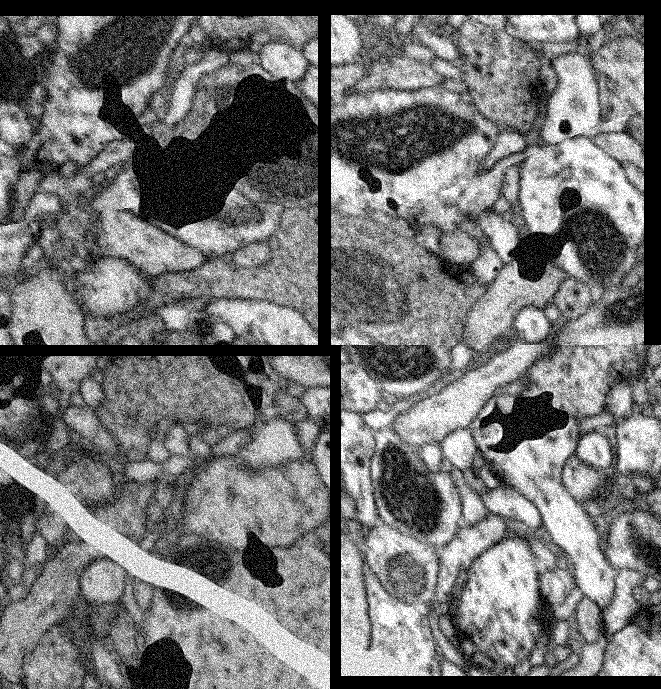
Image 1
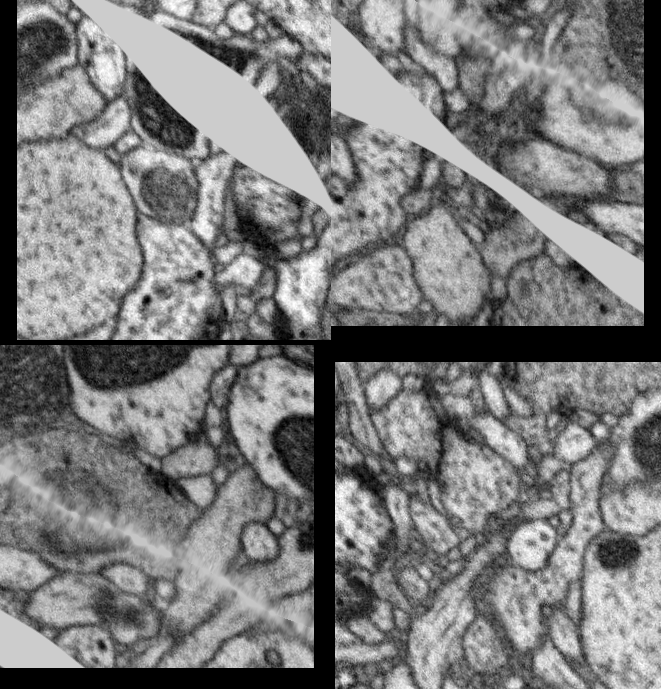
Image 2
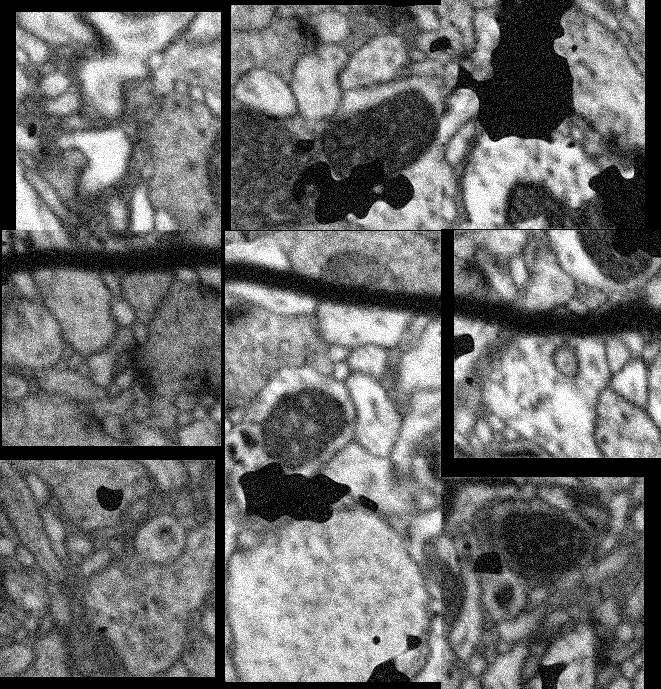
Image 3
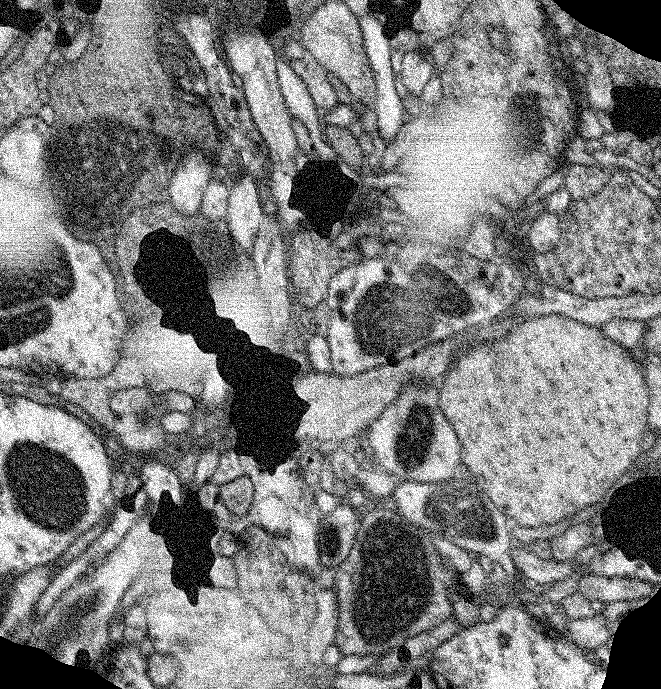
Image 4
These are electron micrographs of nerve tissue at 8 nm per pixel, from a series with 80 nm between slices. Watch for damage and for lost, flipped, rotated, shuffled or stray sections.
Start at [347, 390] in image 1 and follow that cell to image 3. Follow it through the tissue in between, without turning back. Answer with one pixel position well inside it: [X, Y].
[370, 359]

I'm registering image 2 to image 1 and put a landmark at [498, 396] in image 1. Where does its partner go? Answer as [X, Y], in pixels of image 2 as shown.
[230, 647]

